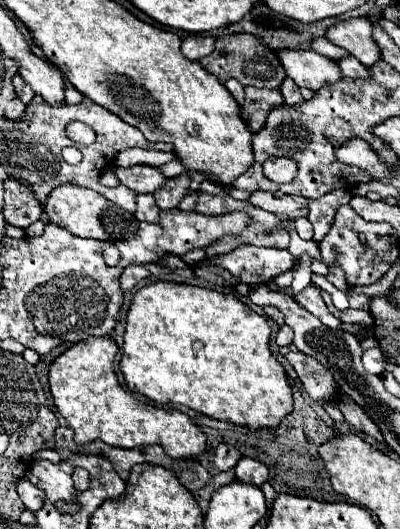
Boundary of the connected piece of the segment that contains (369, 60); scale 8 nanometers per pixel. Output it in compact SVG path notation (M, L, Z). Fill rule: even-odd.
M366 17L348 19L326 31L326 39L338 47L344 47L362 65L372 67L382 59L380 47L372 39L372 23Z

